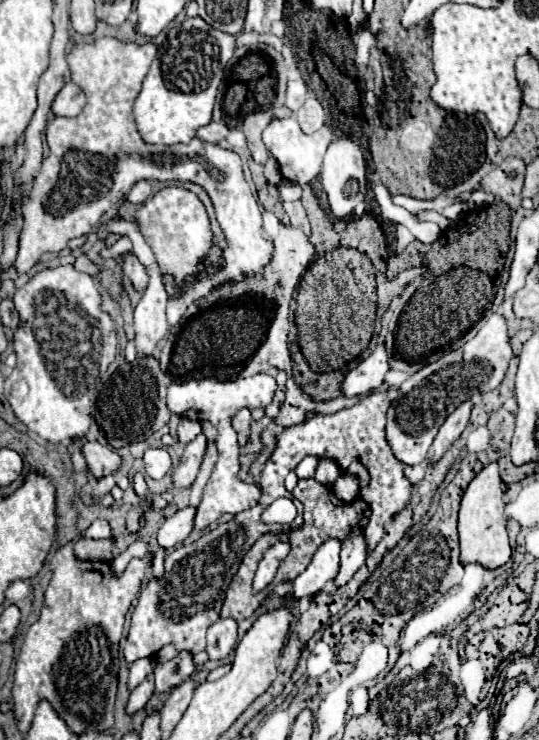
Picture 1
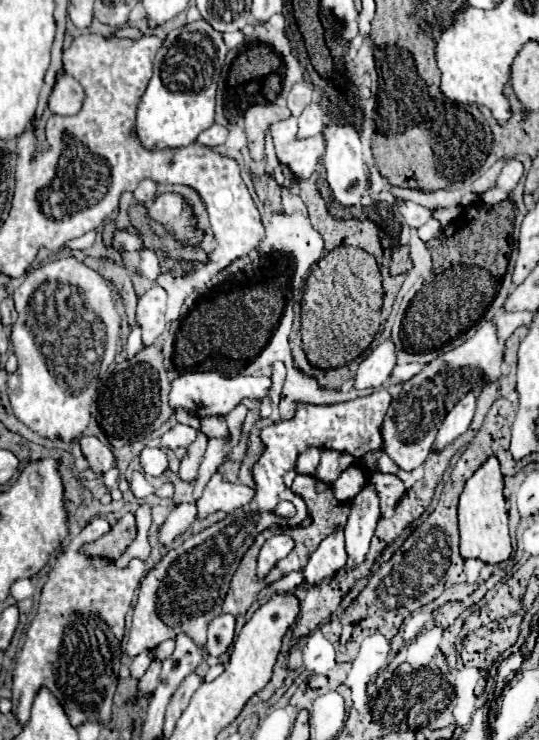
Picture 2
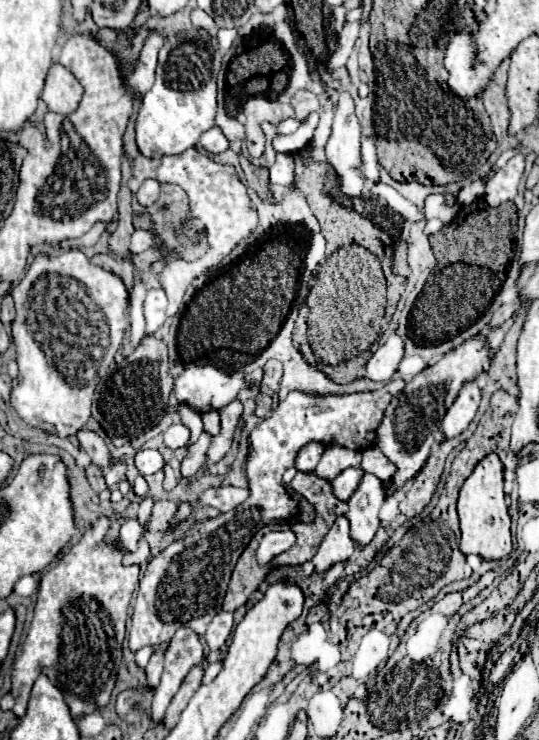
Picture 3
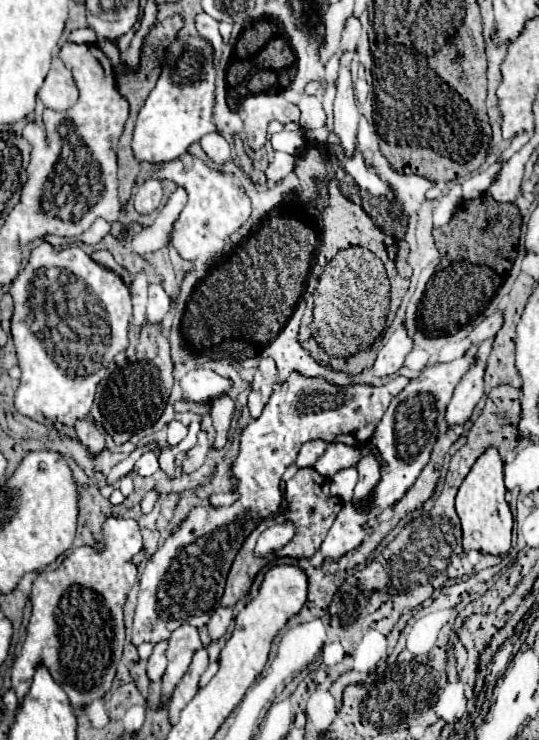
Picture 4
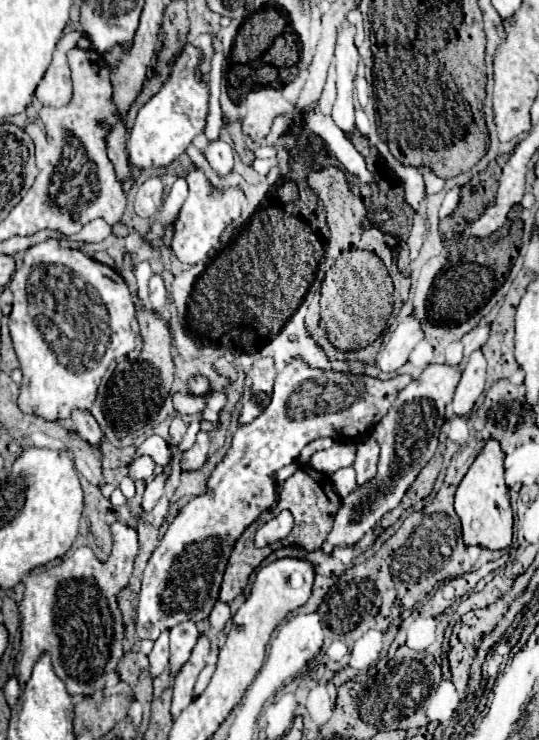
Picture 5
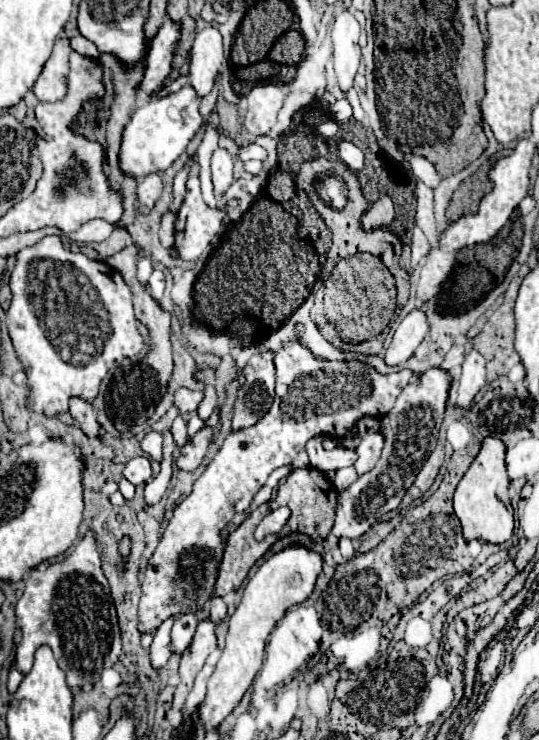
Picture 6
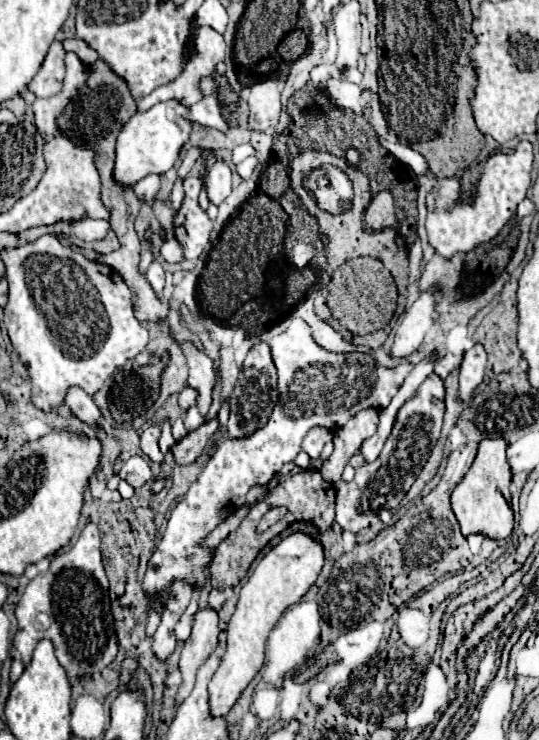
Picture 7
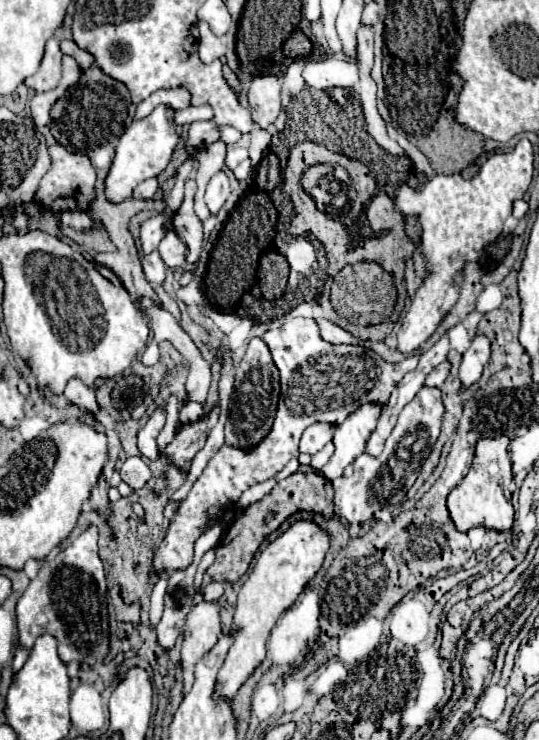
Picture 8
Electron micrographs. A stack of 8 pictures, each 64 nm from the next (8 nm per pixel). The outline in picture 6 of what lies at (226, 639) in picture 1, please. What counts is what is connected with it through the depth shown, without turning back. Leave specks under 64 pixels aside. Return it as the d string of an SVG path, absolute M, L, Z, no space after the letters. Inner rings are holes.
M212 596L210 600L210 618L218 624L226 616L226 602L220 596Z

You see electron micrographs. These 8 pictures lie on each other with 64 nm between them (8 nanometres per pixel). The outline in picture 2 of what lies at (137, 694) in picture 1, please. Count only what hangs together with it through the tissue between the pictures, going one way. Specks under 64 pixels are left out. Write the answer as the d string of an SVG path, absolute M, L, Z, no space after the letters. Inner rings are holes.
M154 658L150 668L146 670L146 674L140 678L140 692L142 694L152 694L156 690L158 678L160 678L160 668L162 668L162 662L158 658Z

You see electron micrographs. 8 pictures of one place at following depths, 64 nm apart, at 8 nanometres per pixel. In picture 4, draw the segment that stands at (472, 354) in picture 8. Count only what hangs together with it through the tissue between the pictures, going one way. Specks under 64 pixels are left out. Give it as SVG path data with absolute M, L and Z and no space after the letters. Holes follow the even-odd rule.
M492 338L478 346L474 354L474 364L470 366L470 370L462 376L460 384L456 386L452 402L446 410L448 426L464 424L472 416L478 400L484 396L484 370L486 370L486 358L490 354L490 348L492 348Z

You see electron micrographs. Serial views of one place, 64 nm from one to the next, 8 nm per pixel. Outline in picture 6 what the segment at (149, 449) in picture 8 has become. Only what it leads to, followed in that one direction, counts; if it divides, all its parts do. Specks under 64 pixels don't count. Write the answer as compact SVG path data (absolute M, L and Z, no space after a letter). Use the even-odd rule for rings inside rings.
M154 430L148 432L148 434L142 438L140 446L142 446L142 450L144 450L152 460L156 460L156 462L162 460L162 436L160 436L160 432L154 432Z

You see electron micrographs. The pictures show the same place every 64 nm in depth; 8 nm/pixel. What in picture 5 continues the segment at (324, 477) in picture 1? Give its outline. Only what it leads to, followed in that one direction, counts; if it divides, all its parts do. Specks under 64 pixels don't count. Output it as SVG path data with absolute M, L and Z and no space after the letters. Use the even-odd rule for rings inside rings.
M335 441L328 450L314 452L310 458L310 466L322 472L324 476L332 476L336 470L352 466L356 460L356 453L355 443Z

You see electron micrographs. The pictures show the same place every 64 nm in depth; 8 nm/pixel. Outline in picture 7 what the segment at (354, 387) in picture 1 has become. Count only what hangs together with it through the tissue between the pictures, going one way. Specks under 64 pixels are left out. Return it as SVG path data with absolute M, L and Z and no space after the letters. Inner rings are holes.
M430 288L420 292L418 300L406 310L402 324L396 330L396 340L392 346L392 356L406 358L420 348L426 334L434 326L436 300L440 296L440 288Z

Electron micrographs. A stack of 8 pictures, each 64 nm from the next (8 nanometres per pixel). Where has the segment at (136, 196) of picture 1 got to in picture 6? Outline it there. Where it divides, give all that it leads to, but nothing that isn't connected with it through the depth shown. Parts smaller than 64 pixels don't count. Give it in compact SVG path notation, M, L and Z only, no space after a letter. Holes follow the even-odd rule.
M150 174L144 176L142 180L138 180L138 202L140 202L140 210L150 210L156 200L160 198L162 192L162 180L158 174Z

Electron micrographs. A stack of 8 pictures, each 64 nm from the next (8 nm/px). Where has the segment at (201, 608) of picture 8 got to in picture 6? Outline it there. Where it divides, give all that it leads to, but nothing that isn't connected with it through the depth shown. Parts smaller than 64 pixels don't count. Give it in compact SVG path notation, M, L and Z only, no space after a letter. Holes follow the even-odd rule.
M204 618L196 626L192 644L184 650L180 658L180 684L174 692L174 708L182 710L186 696L192 690L196 674L202 670L206 658L216 650L216 624L210 618Z

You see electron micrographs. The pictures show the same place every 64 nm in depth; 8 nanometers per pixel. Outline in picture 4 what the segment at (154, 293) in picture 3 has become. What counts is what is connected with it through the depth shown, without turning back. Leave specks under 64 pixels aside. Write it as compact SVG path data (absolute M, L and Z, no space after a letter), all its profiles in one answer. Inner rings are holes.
M152 282L152 284L150 284L148 310L146 310L148 322L152 322L152 324L162 322L164 314L168 312L168 308L170 308L170 298L168 298L168 294L164 292L162 284L160 284L160 282Z

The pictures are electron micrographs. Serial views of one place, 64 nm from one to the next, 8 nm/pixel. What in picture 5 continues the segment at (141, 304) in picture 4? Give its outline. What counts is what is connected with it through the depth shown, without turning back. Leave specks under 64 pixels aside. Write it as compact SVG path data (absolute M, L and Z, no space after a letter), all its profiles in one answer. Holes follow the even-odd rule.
M138 264L136 266L136 280L138 280L138 298L142 302L142 306L146 306L148 302L148 280L152 276L150 264Z

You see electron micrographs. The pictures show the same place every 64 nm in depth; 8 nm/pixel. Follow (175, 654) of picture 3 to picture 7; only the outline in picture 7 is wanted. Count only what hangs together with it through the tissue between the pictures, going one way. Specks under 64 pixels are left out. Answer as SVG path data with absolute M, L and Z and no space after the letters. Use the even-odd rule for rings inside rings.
M194 590L192 600L190 600L190 606L186 608L182 620L180 620L180 622L176 624L176 628L174 628L174 634L176 634L176 638L178 638L180 642L184 642L184 640L190 636L190 624L192 624L194 612L198 610L198 600L200 600L200 590Z

